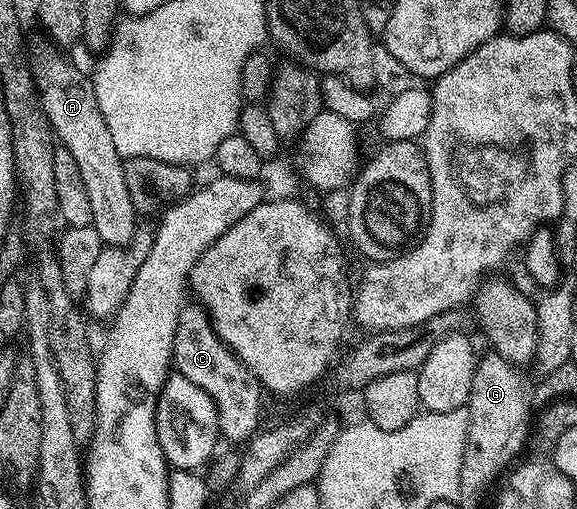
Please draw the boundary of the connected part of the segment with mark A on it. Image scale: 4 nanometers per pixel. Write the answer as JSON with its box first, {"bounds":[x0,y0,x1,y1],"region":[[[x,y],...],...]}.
{"bounds":[31,43,139,248],"region":[[[44,43],[31,52],[37,97],[53,128],[56,143],[66,148],[79,165],[79,174],[87,185],[87,199],[91,201],[91,226],[99,234],[102,245],[110,248],[132,245],[139,231],[139,213],[131,202],[131,194],[127,194],[127,182],[123,182],[123,158],[119,150],[115,150],[111,130],[107,130],[107,118],[103,118],[103,110],[99,110],[99,98],[95,98],[92,79],[86,73],[84,76],[71,61],[64,60],[52,43]]]}

